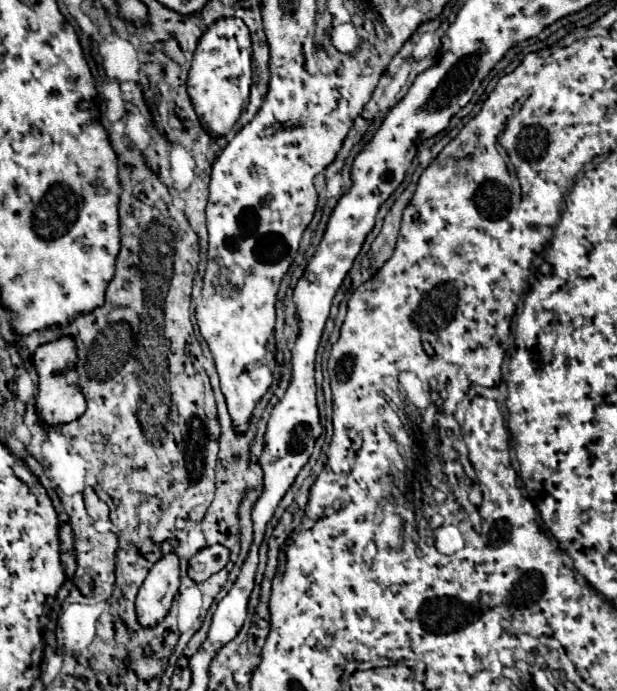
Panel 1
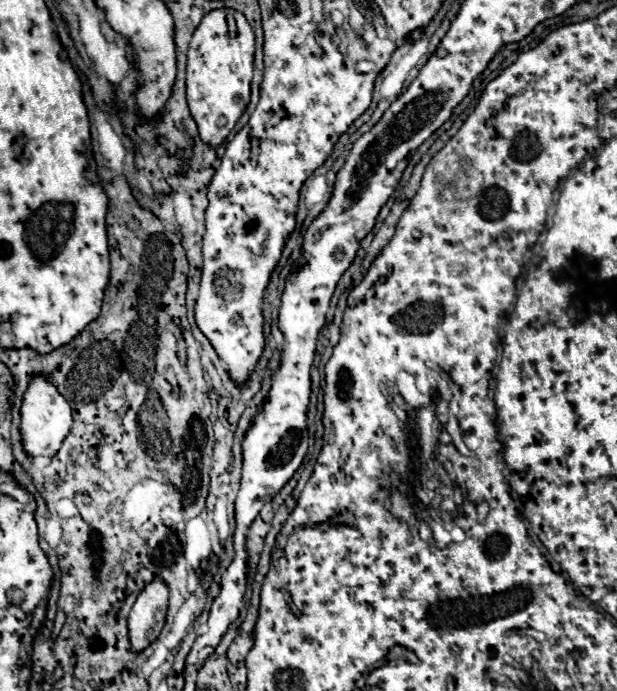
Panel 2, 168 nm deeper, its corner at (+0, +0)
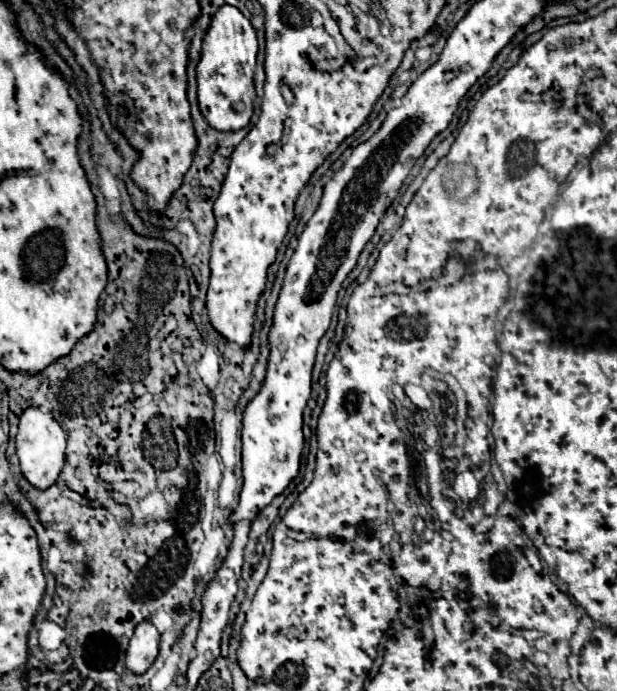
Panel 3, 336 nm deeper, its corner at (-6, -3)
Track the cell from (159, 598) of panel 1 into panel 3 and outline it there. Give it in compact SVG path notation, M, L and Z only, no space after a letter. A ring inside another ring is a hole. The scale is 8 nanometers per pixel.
M152 622L138 624L126 652L126 668L132 674L144 674L158 656L158 642L160 632L154 628Z

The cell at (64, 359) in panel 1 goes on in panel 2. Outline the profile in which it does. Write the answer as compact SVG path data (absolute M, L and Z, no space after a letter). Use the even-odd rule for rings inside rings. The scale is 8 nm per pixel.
M34 375L32 377L32 383L28 385L28 391L24 395L24 403L22 403L20 413L22 413L20 431L22 431L24 451L30 457L36 457L36 455L52 457L52 455L56 455L64 437L70 431L72 407L66 401L66 397L56 389L56 385L48 379L48 375Z

